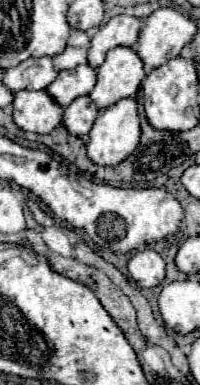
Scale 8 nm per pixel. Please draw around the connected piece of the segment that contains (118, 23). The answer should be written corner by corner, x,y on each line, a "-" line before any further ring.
114,16
94,36
88,50
88,64
92,68
102,66
106,52
116,46
134,46
138,42
142,20
134,16

